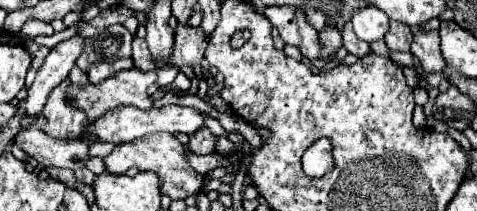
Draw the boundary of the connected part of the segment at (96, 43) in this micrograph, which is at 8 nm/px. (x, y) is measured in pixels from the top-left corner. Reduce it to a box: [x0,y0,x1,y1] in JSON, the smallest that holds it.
[77,25,133,71]

